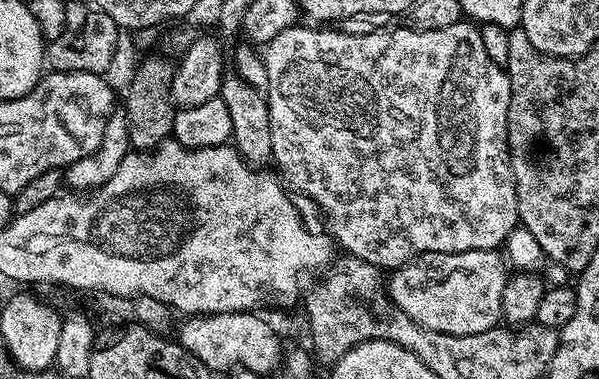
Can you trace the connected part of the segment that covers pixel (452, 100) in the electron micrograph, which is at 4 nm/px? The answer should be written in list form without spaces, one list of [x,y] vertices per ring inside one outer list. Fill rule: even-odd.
[[[472,22],[447,25],[447,29],[415,31],[408,25],[390,31],[374,29],[367,33],[347,33],[340,29],[322,29],[317,25],[298,25],[283,29],[263,47],[263,68],[269,82],[267,100],[270,111],[272,162],[279,178],[290,192],[298,191],[314,199],[326,215],[328,234],[342,252],[359,257],[382,269],[396,269],[431,253],[497,251],[505,238],[519,226],[513,171],[509,168],[507,117],[511,105],[511,81],[504,67],[487,57],[480,30]]]

